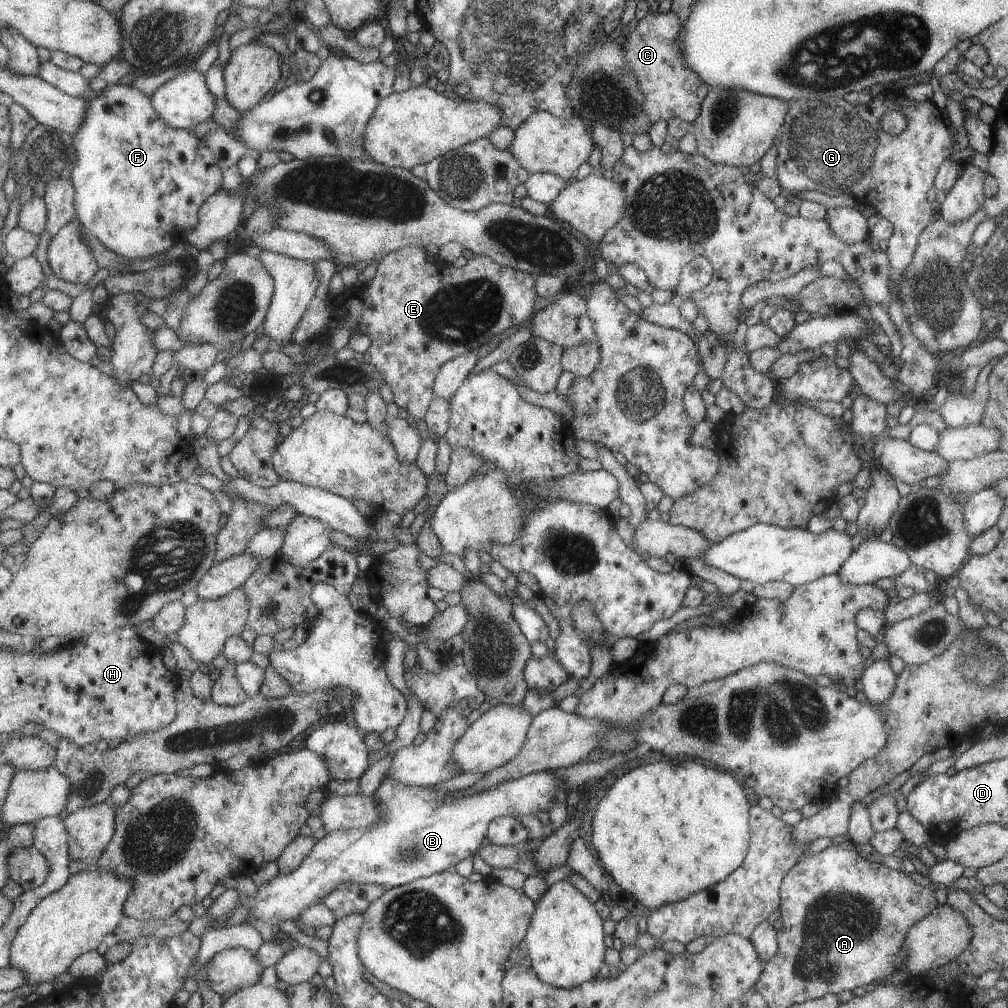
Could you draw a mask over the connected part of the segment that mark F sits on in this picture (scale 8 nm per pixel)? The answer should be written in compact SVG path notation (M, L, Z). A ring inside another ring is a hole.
M111 85L101 91L95 98L88 102L86 119L81 128L73 135L77 151L74 171L70 180L76 188L75 206L76 214L82 226L93 236L97 237L107 248L128 259L149 258L158 256L163 251L169 250L173 242L177 242L185 230L193 231L199 220L199 210L208 196L221 189L221 172L223 171L216 156L207 148L203 139L195 137L192 129L176 129L168 125L161 117L157 116L152 98L141 92L133 85Z

